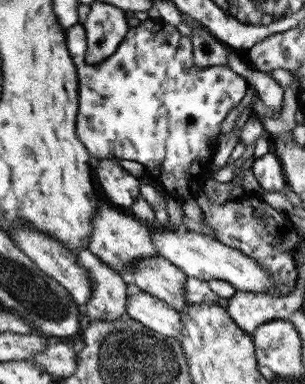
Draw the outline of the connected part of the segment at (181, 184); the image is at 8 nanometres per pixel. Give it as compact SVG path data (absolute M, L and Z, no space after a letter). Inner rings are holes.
M150 17L131 27L117 50L100 63L90 64L85 59L88 32L83 25L77 23L67 29L66 47L78 74L76 136L88 148L89 154L98 160L116 158L138 161L144 166L152 185L160 185L167 199L172 197L183 202L196 199L201 193L196 175L212 175L208 165L214 155L214 137L220 132L220 121L224 121L226 115L246 97L247 79L232 71L228 65L196 67L192 63L190 39L180 35L176 26Z

